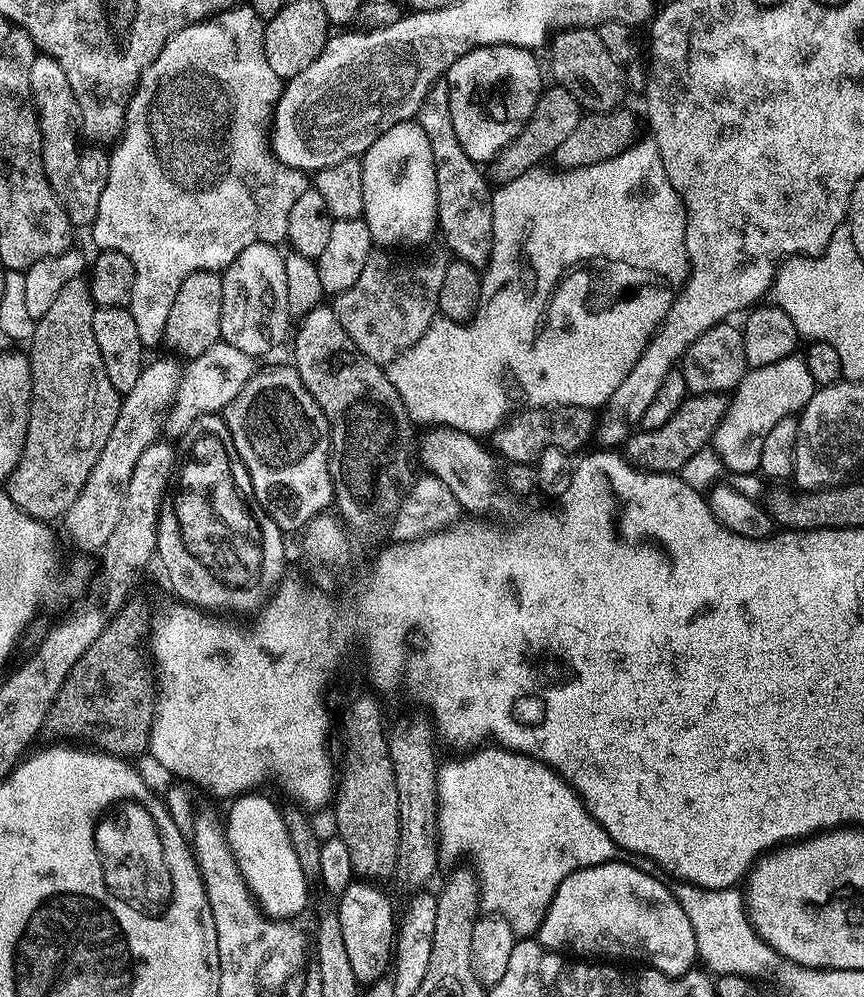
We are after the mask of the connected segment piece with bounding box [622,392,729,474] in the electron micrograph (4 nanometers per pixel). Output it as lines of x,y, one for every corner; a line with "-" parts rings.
719,392
705,396
689,395
687,400
667,422
654,430
640,428
633,431
623,444
622,452
629,464
641,472
679,473
698,450
709,447
712,435
718,430
722,418
728,409
729,397

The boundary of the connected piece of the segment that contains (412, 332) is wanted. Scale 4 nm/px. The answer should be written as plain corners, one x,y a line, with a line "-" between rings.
384,250
373,251
358,274
358,282
350,290
340,293
330,307
338,314
342,330
366,358
381,366
387,366
398,354
405,352
438,316
438,290
442,290
445,265
399,264
395,255

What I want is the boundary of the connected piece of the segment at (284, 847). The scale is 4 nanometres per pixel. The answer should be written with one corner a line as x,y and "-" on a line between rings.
264,794
237,796
228,808
228,824
223,825
224,835
234,854
234,862
244,879
253,900
270,920
295,921
296,915
308,904
310,882
302,874
298,854
290,846
290,834
283,811

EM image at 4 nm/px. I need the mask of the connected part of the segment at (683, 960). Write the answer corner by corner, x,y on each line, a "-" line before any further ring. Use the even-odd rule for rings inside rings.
631,866
616,867
583,868
560,883
538,933
544,947
558,953
575,954
580,958
604,958
607,952
612,955
609,957
620,958
616,956
629,952
636,959
633,961
643,962
659,972
679,974
689,971
690,966
695,965
692,963
697,963
698,957
694,928
688,924
686,910
678,906
671,891
656,884
656,876
643,875

